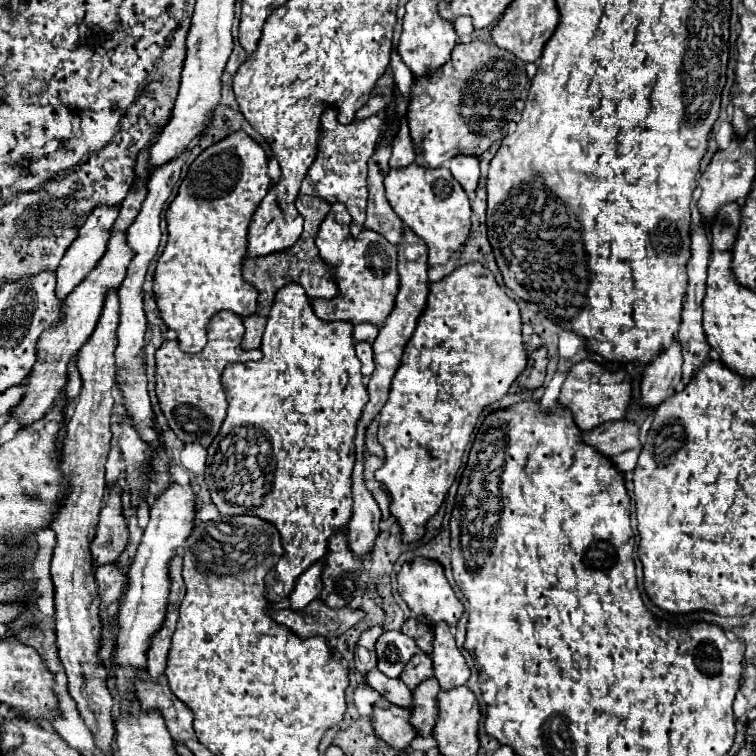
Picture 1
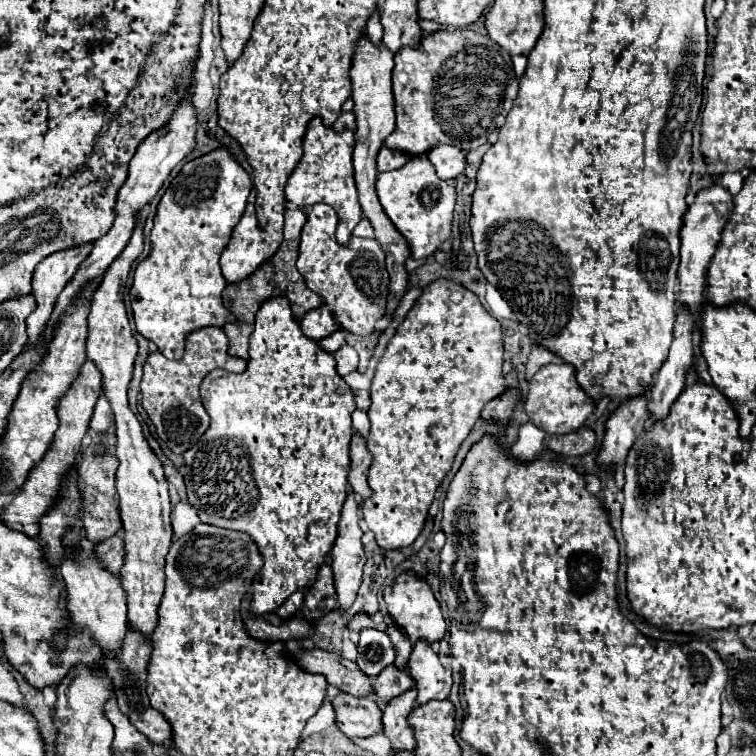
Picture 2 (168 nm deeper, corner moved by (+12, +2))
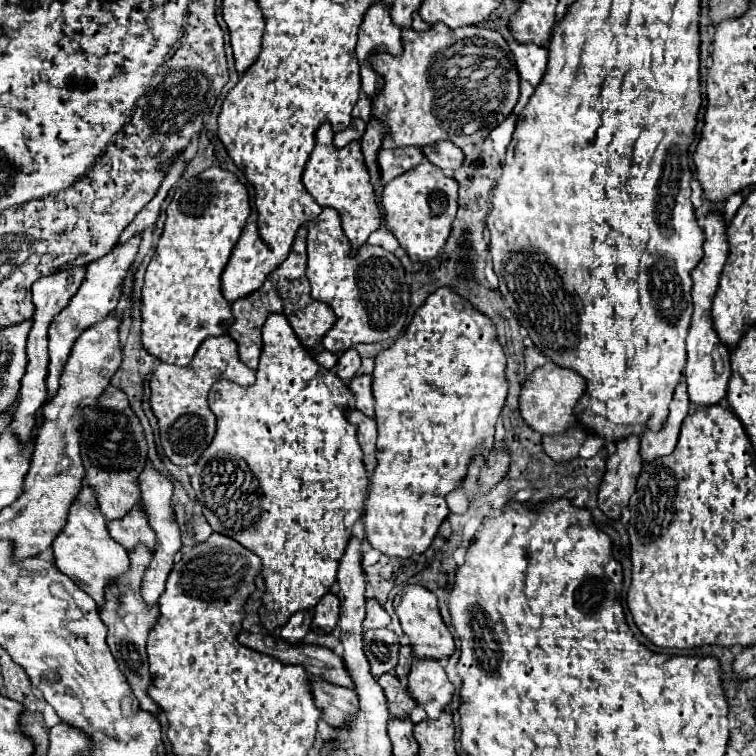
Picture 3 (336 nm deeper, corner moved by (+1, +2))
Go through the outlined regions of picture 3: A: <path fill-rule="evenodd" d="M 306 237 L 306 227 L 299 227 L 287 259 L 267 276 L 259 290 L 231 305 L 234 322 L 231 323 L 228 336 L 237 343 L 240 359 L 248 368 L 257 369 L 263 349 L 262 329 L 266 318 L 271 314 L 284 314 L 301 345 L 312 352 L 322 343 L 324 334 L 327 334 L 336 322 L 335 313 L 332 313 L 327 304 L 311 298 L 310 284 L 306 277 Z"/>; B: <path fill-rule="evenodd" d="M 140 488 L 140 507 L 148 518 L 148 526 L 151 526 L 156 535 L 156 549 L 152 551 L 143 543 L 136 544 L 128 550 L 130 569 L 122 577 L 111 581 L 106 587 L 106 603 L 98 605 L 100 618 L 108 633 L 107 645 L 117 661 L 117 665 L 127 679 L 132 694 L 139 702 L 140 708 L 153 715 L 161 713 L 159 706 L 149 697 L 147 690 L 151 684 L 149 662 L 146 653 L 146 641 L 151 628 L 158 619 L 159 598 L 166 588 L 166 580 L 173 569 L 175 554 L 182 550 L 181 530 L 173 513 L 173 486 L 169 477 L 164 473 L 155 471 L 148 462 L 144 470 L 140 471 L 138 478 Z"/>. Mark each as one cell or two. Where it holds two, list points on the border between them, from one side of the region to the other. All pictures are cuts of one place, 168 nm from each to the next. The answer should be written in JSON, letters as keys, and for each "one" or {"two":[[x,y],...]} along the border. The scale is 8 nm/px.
{"A":"one","B":{"two":[[154,551],[141,576],[139,587],[141,596],[148,603],[157,605]]}}

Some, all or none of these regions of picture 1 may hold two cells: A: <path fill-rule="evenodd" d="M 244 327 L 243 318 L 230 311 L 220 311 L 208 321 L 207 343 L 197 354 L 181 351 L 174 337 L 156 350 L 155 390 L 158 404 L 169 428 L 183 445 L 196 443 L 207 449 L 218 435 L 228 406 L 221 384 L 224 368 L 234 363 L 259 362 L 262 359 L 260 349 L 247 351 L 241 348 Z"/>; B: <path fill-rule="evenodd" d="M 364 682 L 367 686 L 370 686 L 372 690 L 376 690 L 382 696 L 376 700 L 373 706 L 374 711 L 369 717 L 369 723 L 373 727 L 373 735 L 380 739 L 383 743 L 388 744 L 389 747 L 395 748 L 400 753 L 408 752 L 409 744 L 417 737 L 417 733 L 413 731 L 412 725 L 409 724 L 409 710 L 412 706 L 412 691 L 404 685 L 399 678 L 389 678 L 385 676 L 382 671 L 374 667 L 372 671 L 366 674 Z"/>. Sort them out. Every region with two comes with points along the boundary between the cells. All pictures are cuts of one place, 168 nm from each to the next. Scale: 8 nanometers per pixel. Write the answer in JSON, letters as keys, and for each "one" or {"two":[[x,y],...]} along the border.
{"A":"one","B":{"two":[[381,698],[384,697],[389,702],[406,709]]}}

